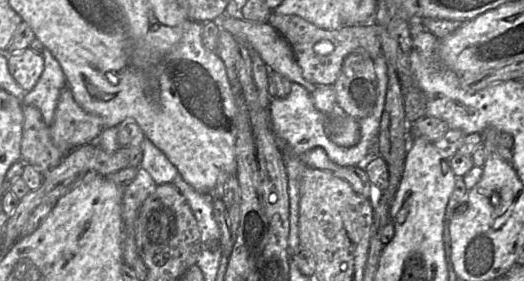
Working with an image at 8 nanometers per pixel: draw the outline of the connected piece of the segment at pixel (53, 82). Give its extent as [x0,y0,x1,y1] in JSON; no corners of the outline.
[23,48,68,124]

